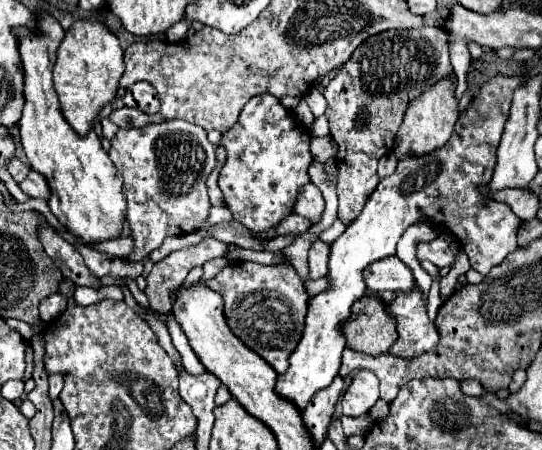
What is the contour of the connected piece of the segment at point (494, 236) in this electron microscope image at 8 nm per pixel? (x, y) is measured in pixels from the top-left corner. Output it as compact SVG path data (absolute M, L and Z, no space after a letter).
M494 77L494 79L490 79L482 87L480 95L460 115L450 141L442 149L438 149L438 151L434 151L430 155L424 155L424 157L400 159L396 173L378 183L376 191L370 195L370 199L364 205L362 213L346 227L346 231L330 247L328 273L326 273L328 289L314 295L308 301L308 313L306 313L302 339L300 339L298 347L294 349L294 353L288 359L290 361L288 371L278 377L276 393L290 399L296 407L304 409L306 403L312 399L312 395L316 391L320 391L320 389L324 389L324 387L328 387L332 383L332 379L338 375L340 357L342 357L342 351L346 347L342 325L350 319L352 305L358 299L362 299L364 293L368 291L364 271L366 271L366 267L370 263L380 261L380 259L390 257L390 255L396 255L396 243L400 241L402 233L410 225L414 225L418 221L432 221L438 227L446 227L446 229L454 231L458 241L462 241L462 249L466 251L472 269L476 269L482 275L486 275L494 265L502 263L506 259L506 255L510 255L514 251L514 247L518 247L516 231L518 231L520 219L512 213L512 209L506 203L488 203L486 207L482 207L480 193L476 191L476 187L486 185L490 181L490 177L492 177L492 171L494 171L494 165L496 165L496 147L500 143L500 135L502 135L504 123L506 123L508 113L510 113L512 93L520 83L522 83L522 77Z

